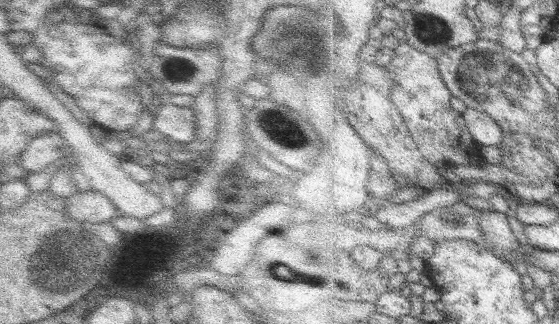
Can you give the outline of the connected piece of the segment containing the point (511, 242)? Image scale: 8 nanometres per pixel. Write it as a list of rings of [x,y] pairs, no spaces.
[[[477,211],[481,218],[481,228],[483,228],[484,237],[491,243],[491,251],[495,252],[501,259],[515,264],[517,249],[521,243],[513,233],[509,224],[509,217],[505,213],[497,211]]]

